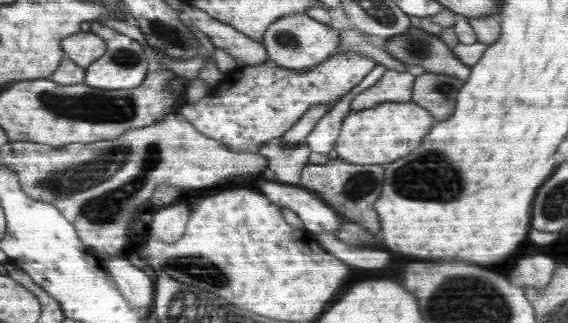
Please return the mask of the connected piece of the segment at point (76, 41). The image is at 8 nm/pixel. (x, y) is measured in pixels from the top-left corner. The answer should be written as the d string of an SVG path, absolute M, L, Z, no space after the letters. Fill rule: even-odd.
M82 30L63 38L61 46L66 57L85 68L107 52L107 43L100 35Z

